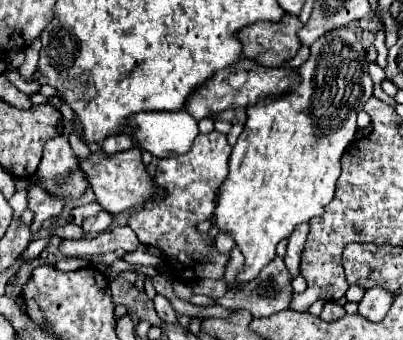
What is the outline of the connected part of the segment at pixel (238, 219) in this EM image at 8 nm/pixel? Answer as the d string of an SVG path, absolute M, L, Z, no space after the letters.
M336 27L328 33L324 33L324 37L316 39L316 43L310 45L310 57L306 59L306 63L302 63L298 69L298 75L300 75L300 83L294 85L292 89L288 89L282 97L264 97L264 99L258 99L254 105L250 105L246 109L246 125L244 125L244 131L242 135L238 137L238 143L234 145L232 149L232 155L230 155L230 173L228 173L228 179L222 183L222 189L220 189L220 199L218 199L218 207L216 207L216 225L218 229L222 231L228 231L234 235L234 241L236 245L240 247L242 255L244 255L244 267L238 274L236 280L229 283L229 289L232 287L240 287L243 284L252 281L258 271L268 265L274 257L276 257L276 245L282 237L288 237L294 227L298 223L304 223L304 221L310 221L312 217L320 217L324 215L324 207L332 201L334 197L334 189L336 189L336 179L340 175L340 157L342 153L346 151L346 147L352 143L354 139L354 133L356 133L356 115L358 111L364 107L364 103L372 97L372 91L374 91L374 83L368 75L368 59L366 59L366 51L362 47L362 41L356 37L356 33L350 29L350 27Z

